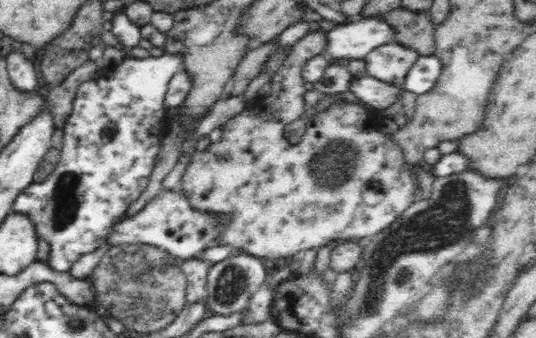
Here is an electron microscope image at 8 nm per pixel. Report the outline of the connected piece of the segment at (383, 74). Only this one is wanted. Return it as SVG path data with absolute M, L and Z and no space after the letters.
M387 43L372 50L365 58L367 74L384 82L399 86L404 76L419 58L419 54L410 47L398 43Z

